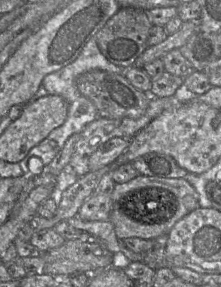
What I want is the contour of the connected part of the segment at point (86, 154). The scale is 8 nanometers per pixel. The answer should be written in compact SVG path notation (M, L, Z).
M182 90L174 97L152 97L145 114L137 119L109 119L100 117L88 124L80 133L80 138L75 144L68 165L73 168L77 176L81 177L86 175L90 172L90 157L101 145L112 138L133 138L164 110L179 103L178 99L191 100L192 97L195 96L196 95L186 94L186 92Z

